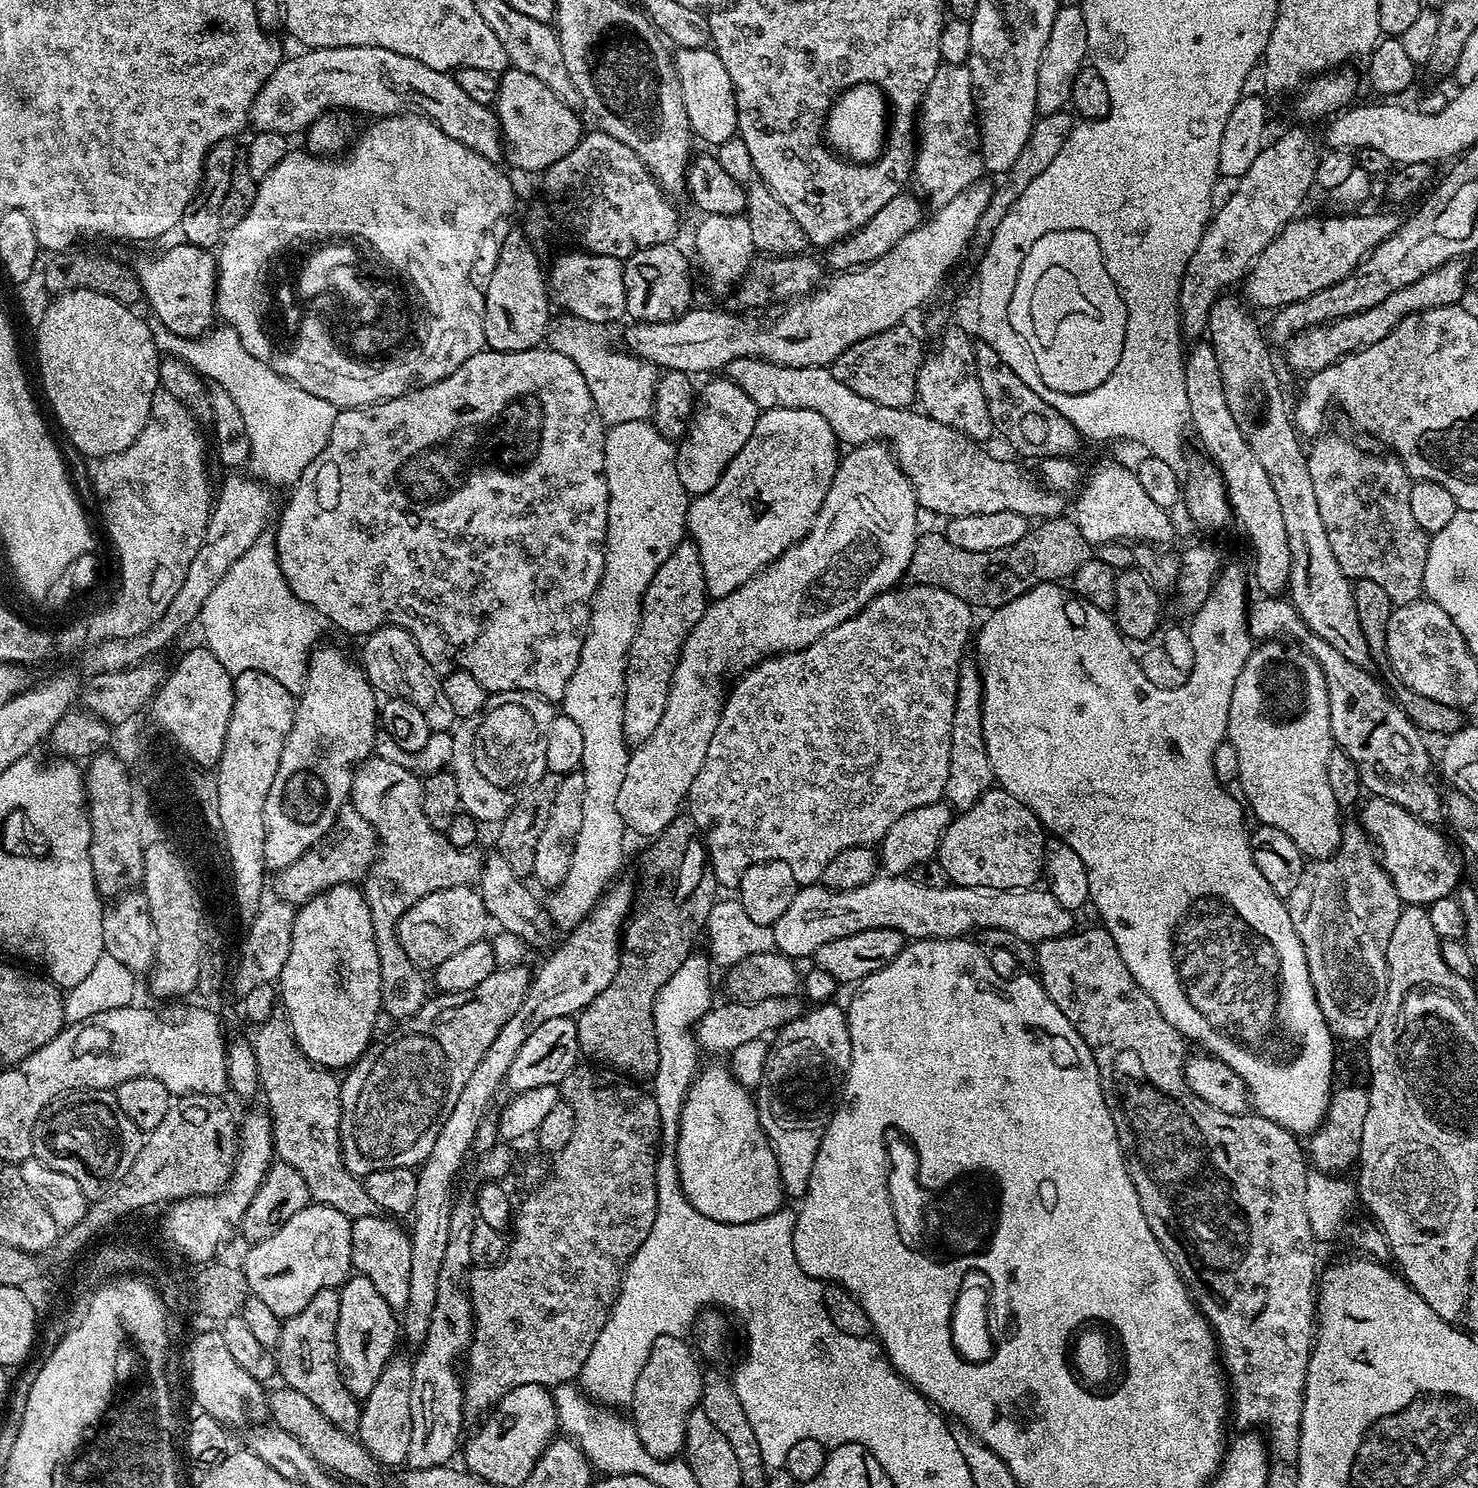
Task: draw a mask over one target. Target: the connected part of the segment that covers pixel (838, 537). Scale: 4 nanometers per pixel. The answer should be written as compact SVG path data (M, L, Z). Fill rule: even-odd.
M883 442L862 444L845 451L841 455L840 464L836 467L836 473L830 482L830 490L826 490L826 498L814 518L811 530L797 544L792 544L786 549L777 560L772 560L761 572L757 572L745 584L738 586L738 590L734 590L725 596L715 597L705 607L702 618L698 618L698 622L692 627L687 638L684 639L684 645L680 651L680 657L678 658L676 669L670 682L670 690L666 698L666 710L662 710L662 722L658 722L658 726L654 726L654 734L650 734L650 738L646 738L646 742L637 744L631 749L628 761L626 762L626 778L622 778L622 787L618 790L618 802L616 803L618 814L624 819L625 829L632 831L633 828L640 836L655 838L662 830L666 830L666 826L670 826L670 822L675 816L681 815L682 805L688 799L690 782L694 782L698 770L702 770L702 758L706 758L706 746L710 746L710 738L714 738L714 730L718 730L718 722L720 721L720 715L724 709L726 699L726 688L720 685L724 680L724 676L732 676L731 678L739 677L741 674L747 672L749 668L756 667L760 661L766 660L770 656L778 656L781 652L796 652L800 648L810 646L819 636L826 634L830 630L834 630L834 626L846 622L852 616L861 615L867 609L864 607L879 592L884 592L887 588L894 587L900 579L902 581L905 579L908 567L910 566L910 558L914 554L914 546L916 545L918 535L916 512L918 513L918 505L916 502L915 487L906 478L904 471L900 469L900 463L892 455L892 450L887 444Z

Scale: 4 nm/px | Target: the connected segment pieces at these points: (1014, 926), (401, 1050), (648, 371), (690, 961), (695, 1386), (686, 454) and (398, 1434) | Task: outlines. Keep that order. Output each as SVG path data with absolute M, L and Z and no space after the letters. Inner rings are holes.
M877 874L866 886L845 892L833 892L817 882L797 887L790 910L786 910L771 929L776 939L775 949L793 958L815 957L818 946L834 942L834 938L846 938L846 934L875 928L893 928L912 940L955 940L981 928L997 928L1010 930L1010 934L1018 934L1018 938L1026 938L1026 942L1035 946L1041 940L1067 936L1074 928L1073 909L1062 906L1051 892L1038 889L1033 886L1009 890L961 884L943 888L921 886L908 874Z
M523 963L510 968L497 967L490 978L478 982L474 990L433 995L414 1015L399 1021L393 1032L369 1044L364 1055L343 1073L340 1080L340 1149L344 1164L356 1176L363 1178L374 1174L374 1170L415 1169L424 1163L430 1150L434 1150L442 1122L450 1118L458 1094L462 1094L470 1074L474 1074L474 1066L482 1062L482 1054L490 1050L490 1042L498 1038L498 1030L502 1030L502 1026L510 1022L514 1010L522 1006L530 979L529 969L524 967Z
M560 316L549 327L546 340L549 347L565 354L582 371L595 408L605 425L645 420L652 412L660 370L648 360L631 353L622 350L612 352L605 332L607 331L601 325L576 317Z
M693 950L690 955L670 974L666 986L658 990L654 998L654 1030L658 1038L658 1070L650 1084L650 1091L656 1097L658 1114L662 1125L662 1140L665 1145L675 1145L676 1129L680 1123L680 1111L689 1088L693 1087L698 1075L696 1052L698 1045L694 1037L696 1022L714 1007L712 980L708 975L714 972L714 965L703 951Z
M661 1334L654 1346L650 1346L646 1362L638 1374L638 1382L634 1382L630 1421L637 1430L642 1446L655 1460L670 1460L683 1453L686 1418L699 1405L704 1389L704 1372L696 1361L694 1348L693 1352L679 1335Z
M720 378L709 379L712 381L701 392L699 389L684 439L676 444L678 478L682 482L682 486L688 491L689 497L701 496L714 490L714 486L718 486L718 478L722 478L726 466L730 466L730 462L734 462L734 454L738 454L738 450L742 450L742 446L746 446L750 434L754 434L756 419L761 414L761 409L756 407L756 403L750 398L750 394L746 394L746 390L739 388L733 380L716 379Z
M392 1357L378 1383L361 1403L357 1439L382 1466L403 1465L408 1458L411 1435L410 1387L413 1382L411 1361Z

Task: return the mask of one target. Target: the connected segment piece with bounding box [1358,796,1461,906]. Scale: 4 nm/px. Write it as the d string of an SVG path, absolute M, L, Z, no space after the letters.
M1372 796L1366 800L1360 812L1359 827L1374 841L1380 862L1387 870L1394 890L1398 890L1401 901L1408 906L1427 906L1438 898L1453 895L1461 883L1460 868L1443 834L1439 832L1441 829L1423 824L1405 808L1381 796Z

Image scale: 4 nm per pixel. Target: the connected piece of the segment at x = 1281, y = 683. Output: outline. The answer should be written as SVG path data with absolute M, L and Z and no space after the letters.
M1280 638L1265 640L1253 647L1250 658L1246 658L1246 666L1242 666L1242 674L1238 674L1238 682L1234 682L1234 694L1230 694L1226 740L1238 753L1238 788L1244 791L1243 799L1259 823L1290 834L1294 846L1298 846L1308 860L1333 856L1342 835L1342 809L1330 790L1330 782L1326 782L1326 762L1330 762L1334 747L1330 730L1330 694L1326 690L1322 666L1318 666L1307 648Z

